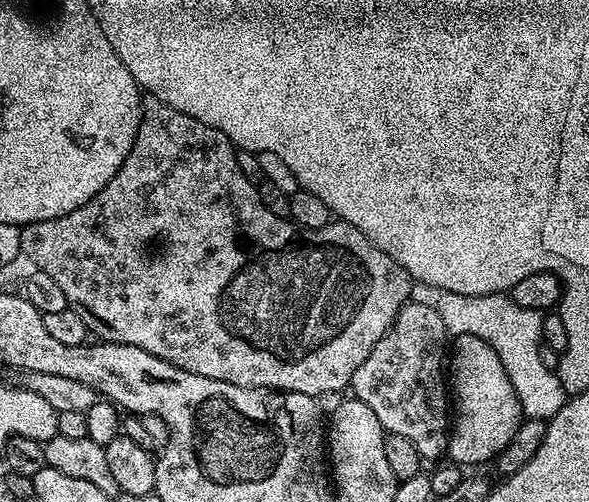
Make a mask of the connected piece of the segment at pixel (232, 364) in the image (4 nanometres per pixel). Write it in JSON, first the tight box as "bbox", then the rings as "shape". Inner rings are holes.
{"bbox":[21,95,412,398],"shape":[[[149,95],[142,98],[142,118],[132,143],[128,159],[116,171],[113,179],[88,203],[68,211],[56,219],[21,226],[22,253],[34,269],[52,275],[52,280],[64,290],[68,308],[84,319],[87,330],[95,338],[112,345],[135,345],[184,371],[220,379],[240,387],[277,389],[288,393],[303,393],[316,398],[324,391],[343,391],[353,382],[356,371],[372,347],[390,330],[396,315],[411,300],[412,278],[380,247],[376,247],[356,227],[346,221],[331,220],[319,229],[303,229],[293,221],[272,215],[258,194],[258,185],[240,171],[236,147],[216,127],[208,127],[192,115],[184,115]]]}

